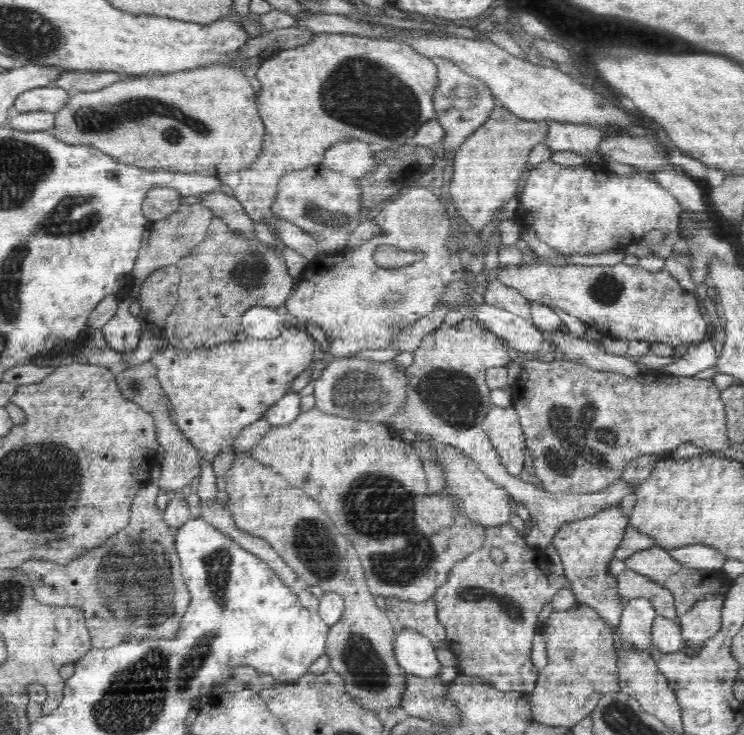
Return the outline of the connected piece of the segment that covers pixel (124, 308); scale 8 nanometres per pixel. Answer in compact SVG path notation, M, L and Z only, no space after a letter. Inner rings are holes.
M130 296L122 297L114 318L100 329L108 346L121 353L136 350L140 344L142 328L141 323L130 312L132 302Z

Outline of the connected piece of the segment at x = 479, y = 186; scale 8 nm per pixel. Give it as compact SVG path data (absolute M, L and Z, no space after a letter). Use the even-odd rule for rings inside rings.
M496 106L486 124L482 124L482 128L476 129L468 136L455 152L452 162L452 178L448 182L452 197L450 200L455 205L458 216L462 216L466 224L470 228L474 228L473 231L477 233L477 236L484 226L488 226L490 222L495 220L495 216L502 206L512 202L511 199L517 194L519 180L526 168L530 152L534 146L545 142L548 126L549 122L523 120L512 114L506 107Z

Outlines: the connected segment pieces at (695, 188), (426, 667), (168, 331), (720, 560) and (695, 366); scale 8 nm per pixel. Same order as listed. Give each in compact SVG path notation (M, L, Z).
M664 167L652 171L649 177L658 183L662 189L672 194L681 206L688 211L702 212L702 210L706 210L700 186L679 168Z
M403 628L394 640L394 655L407 673L422 678L434 678L443 668L438 662L435 646L429 638L416 630Z
M214 217L210 222L204 240L175 265L180 275L179 297L177 305L166 317L163 336L169 341L169 346L181 351L208 348L234 340L236 334L242 331L241 316L246 310L253 306L282 309L293 290L294 278L288 273L284 258L280 257L276 248L257 238L238 236L235 230L218 217Z
M702 544L682 546L671 549L669 554L682 565L692 569L722 570L727 558L718 550Z
M702 341L689 345L686 354L674 363L664 365L661 368L677 377L694 377L698 372L715 366L718 357L713 342Z

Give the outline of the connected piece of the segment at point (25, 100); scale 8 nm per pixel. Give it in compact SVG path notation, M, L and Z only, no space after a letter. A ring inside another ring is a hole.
M53 85L26 90L14 101L12 113L38 112L53 117L66 107L70 92Z

